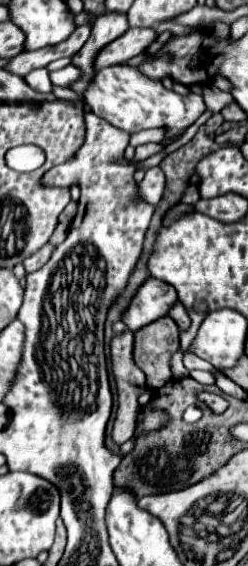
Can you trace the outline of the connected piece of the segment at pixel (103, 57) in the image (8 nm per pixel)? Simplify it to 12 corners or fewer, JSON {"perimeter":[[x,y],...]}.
{"perimeter":[[127,29],[93,61],[95,73],[141,55],[157,35]]}

